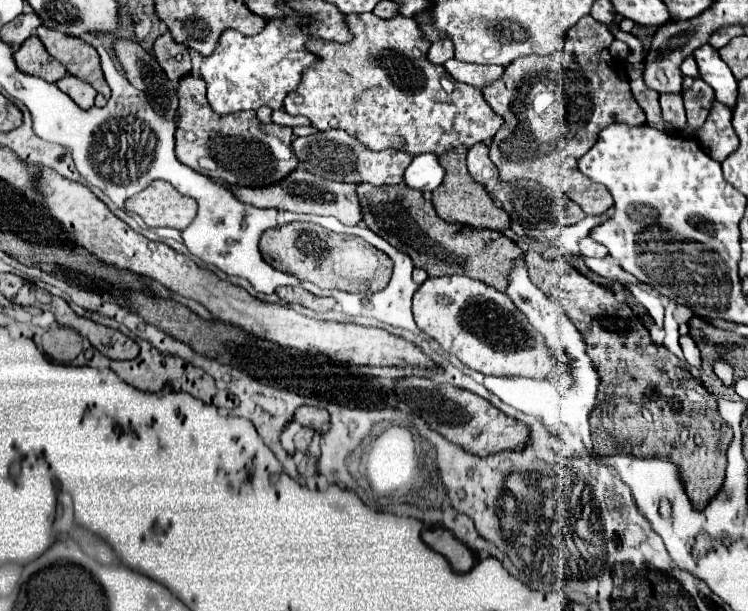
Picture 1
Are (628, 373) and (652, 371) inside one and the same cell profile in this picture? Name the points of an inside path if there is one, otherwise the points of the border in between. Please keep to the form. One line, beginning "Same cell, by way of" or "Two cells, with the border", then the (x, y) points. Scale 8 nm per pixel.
Same cell, by way of (640, 374)

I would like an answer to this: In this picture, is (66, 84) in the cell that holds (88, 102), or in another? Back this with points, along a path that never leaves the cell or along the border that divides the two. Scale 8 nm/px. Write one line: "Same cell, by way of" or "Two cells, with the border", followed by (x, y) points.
Same cell, by way of (76, 95), (68, 83)

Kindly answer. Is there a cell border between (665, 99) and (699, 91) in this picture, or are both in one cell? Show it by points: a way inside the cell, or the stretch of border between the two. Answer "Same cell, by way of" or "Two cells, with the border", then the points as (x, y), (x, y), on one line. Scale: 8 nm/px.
Two cells, with the border (681, 94), (683, 98), (683, 107), (685, 108), (688, 123), (686, 132)

